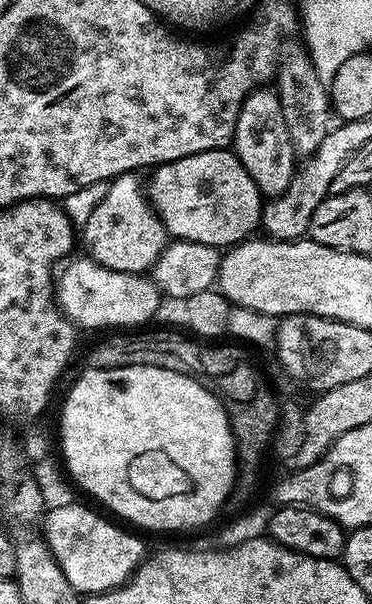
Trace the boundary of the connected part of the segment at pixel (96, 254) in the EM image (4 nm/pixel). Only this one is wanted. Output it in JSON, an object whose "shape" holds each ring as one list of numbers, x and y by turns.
{"shape":[[124,174,110,181,104,200,93,210,87,224,81,228,82,239,83,236,87,239,87,248,91,251,88,252,90,259,114,272,150,273,155,267,157,258,161,258,169,243,167,227,161,223,150,199,145,195,144,181,142,184,137,177,135,174]]}

